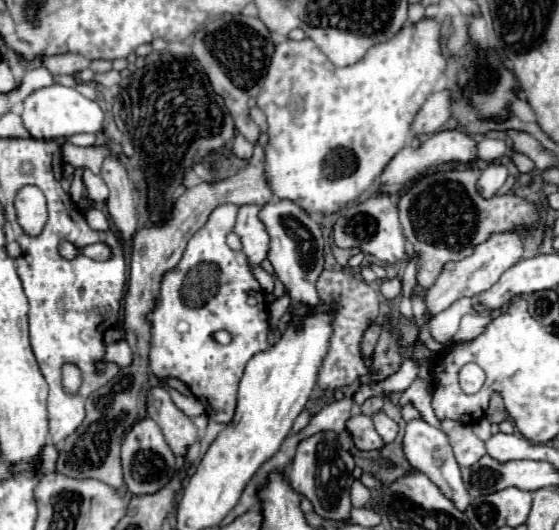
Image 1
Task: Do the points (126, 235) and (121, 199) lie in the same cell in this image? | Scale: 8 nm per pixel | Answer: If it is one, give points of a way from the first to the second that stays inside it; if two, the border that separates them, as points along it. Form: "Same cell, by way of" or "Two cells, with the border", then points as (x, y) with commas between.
Same cell, by way of (124, 217)

